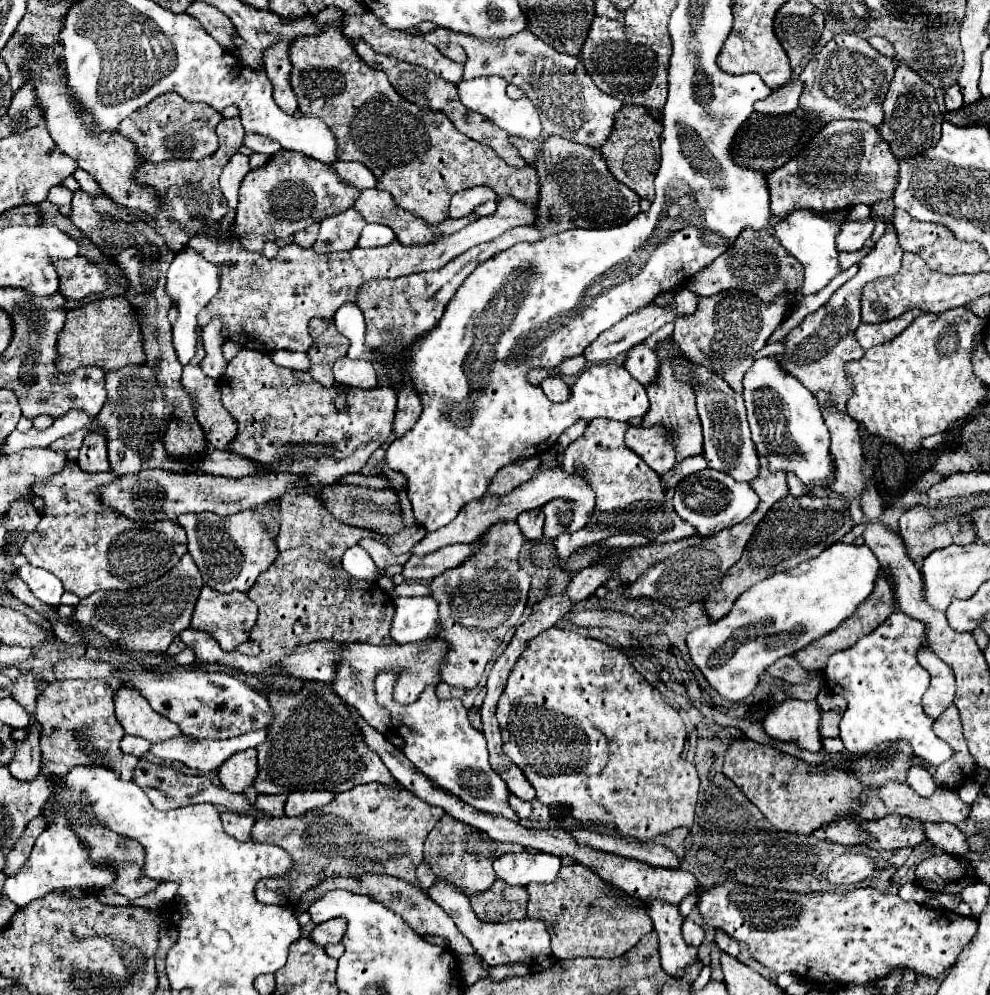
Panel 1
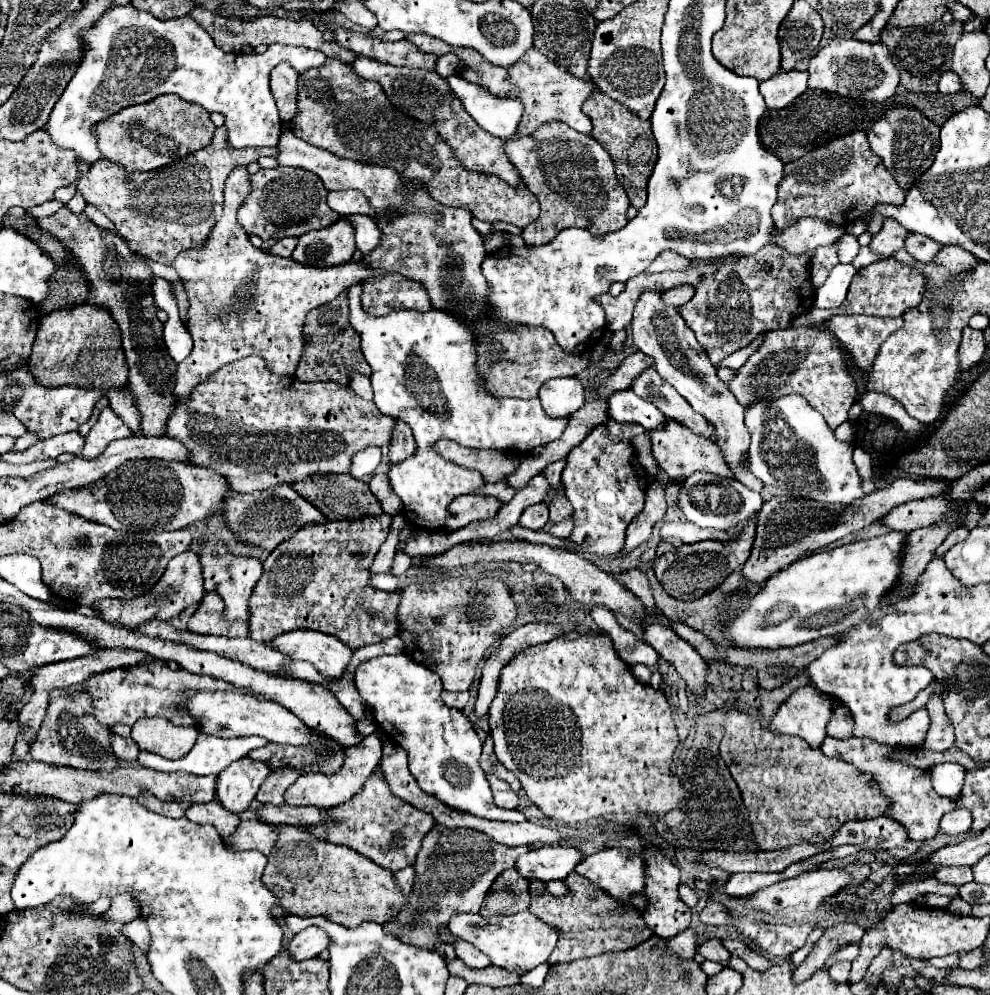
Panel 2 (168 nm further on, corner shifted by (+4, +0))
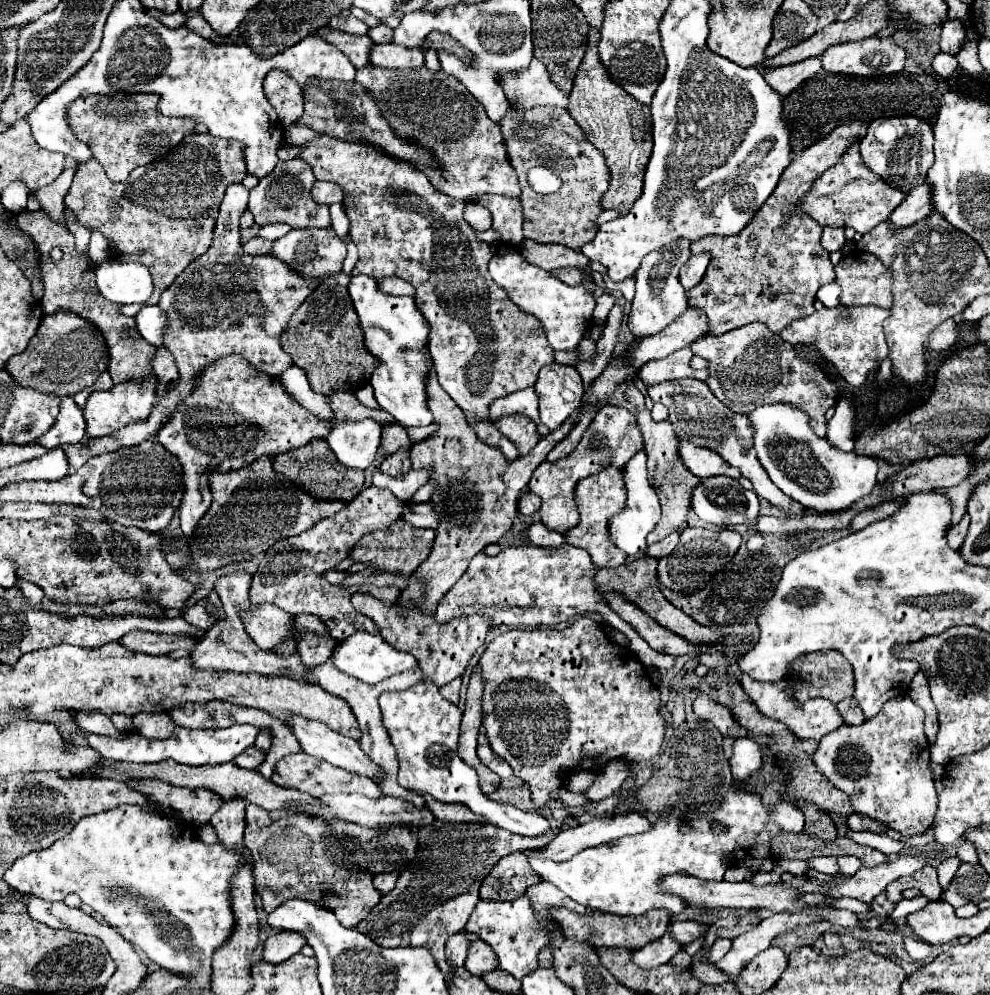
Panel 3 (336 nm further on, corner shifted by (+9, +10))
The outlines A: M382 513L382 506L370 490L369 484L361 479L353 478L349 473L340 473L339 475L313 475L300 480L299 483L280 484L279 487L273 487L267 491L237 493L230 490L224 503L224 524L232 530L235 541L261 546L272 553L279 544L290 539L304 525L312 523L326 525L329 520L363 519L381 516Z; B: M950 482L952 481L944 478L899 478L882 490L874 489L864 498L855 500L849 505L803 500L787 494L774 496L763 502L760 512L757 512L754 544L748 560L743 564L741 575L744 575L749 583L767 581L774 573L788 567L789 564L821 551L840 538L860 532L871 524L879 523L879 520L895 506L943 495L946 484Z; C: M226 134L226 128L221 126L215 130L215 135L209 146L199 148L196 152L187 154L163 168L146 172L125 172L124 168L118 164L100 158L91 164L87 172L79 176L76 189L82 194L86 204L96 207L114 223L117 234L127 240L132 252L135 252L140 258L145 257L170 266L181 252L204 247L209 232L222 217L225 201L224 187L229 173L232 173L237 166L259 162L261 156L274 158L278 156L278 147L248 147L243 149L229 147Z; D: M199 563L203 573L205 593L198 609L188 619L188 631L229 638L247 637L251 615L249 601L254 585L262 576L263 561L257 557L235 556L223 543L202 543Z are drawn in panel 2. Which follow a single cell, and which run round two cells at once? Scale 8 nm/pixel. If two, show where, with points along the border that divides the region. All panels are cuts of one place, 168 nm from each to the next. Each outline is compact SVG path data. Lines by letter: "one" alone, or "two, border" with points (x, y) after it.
A: two, border (292, 485), (302, 497), (328, 520)
B: one
C: one
D: two, border (205, 593), (213, 591), (223, 601), (222, 616), (226, 620), (238, 620), (247, 624)

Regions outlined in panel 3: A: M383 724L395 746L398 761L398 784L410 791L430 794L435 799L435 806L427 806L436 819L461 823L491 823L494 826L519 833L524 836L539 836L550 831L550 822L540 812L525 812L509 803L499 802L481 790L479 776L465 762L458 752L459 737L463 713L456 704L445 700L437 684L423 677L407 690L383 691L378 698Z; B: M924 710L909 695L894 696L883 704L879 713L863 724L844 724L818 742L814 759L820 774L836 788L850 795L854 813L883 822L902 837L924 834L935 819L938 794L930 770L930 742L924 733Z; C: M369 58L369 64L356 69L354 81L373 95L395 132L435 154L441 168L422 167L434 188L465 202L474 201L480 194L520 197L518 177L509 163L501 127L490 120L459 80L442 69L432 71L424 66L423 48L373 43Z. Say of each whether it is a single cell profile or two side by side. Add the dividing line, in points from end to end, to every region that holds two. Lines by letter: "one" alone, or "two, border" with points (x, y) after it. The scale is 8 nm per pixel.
A: two, border (435, 800), (463, 803), (473, 812), (482, 815), (487, 822)
B: one
C: two, border (370, 63), (385, 68), (398, 69), (421, 67), (423, 64)

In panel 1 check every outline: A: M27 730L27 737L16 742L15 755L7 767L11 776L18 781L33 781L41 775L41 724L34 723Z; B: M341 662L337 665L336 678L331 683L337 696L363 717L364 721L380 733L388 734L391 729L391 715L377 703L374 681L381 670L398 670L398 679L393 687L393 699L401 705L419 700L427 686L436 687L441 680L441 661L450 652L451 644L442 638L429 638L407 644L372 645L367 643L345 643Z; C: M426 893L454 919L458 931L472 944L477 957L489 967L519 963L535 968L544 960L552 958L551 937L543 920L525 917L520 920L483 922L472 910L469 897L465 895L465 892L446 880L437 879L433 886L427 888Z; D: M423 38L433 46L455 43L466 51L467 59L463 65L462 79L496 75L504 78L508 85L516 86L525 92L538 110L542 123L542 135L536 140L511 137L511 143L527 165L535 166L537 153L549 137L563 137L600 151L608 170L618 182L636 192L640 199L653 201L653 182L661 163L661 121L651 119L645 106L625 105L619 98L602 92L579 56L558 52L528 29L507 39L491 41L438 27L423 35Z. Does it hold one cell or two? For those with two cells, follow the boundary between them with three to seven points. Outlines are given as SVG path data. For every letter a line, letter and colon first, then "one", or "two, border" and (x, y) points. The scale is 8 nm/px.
A: one
B: one
C: one
D: two, border (625, 105), (616, 114), (611, 132), (600, 150)

